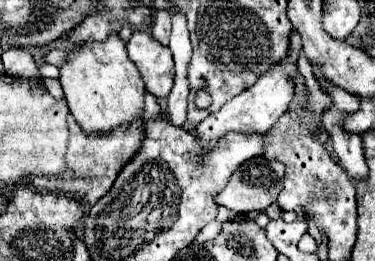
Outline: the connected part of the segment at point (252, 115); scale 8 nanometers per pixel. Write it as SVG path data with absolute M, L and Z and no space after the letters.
M293 31L291 55L287 59L283 59L283 63L279 63L279 67L273 67L269 73L263 73L261 79L251 89L239 93L235 99L225 103L217 113L211 113L207 119L203 119L197 125L195 137L203 151L209 151L213 147L211 143L219 141L229 131L233 131L233 133L267 133L277 123L277 119L287 111L287 105L293 95L293 77L297 73L295 55L299 53L299 49L301 49L301 39L299 39L297 31Z

